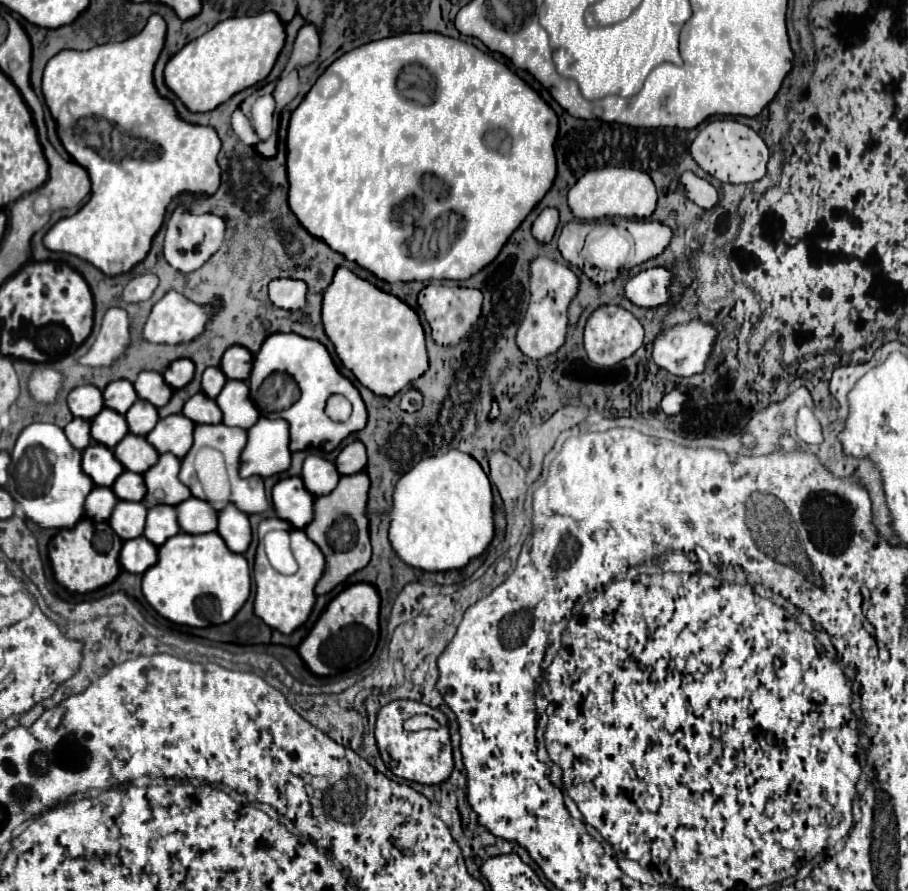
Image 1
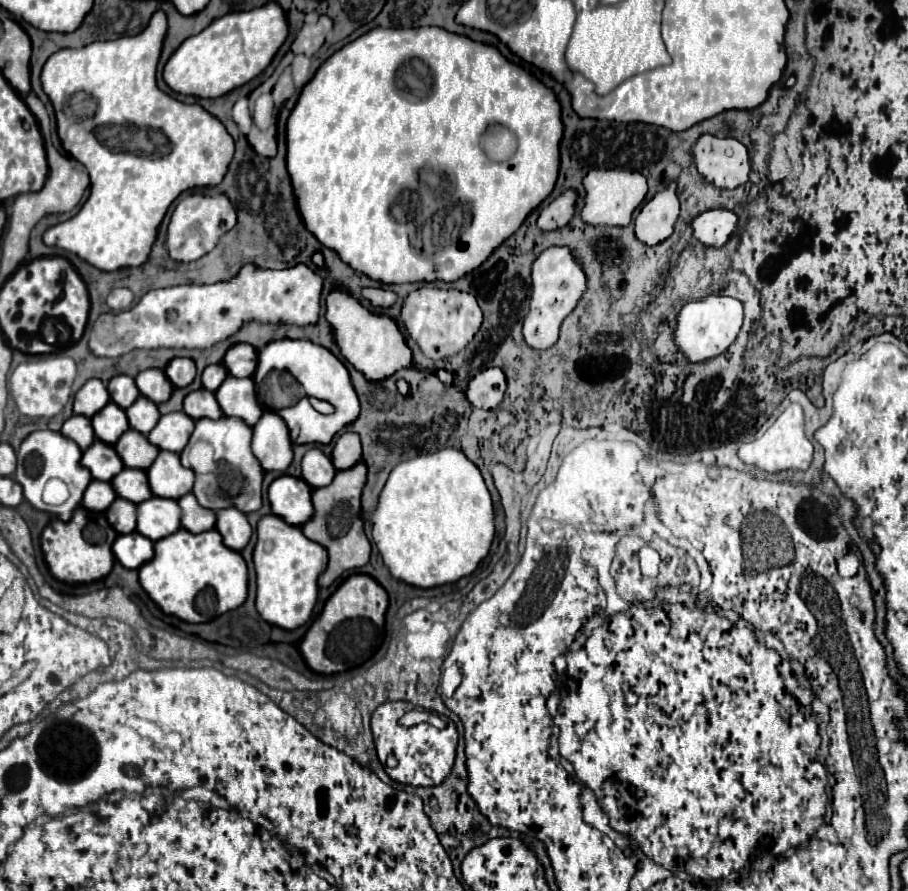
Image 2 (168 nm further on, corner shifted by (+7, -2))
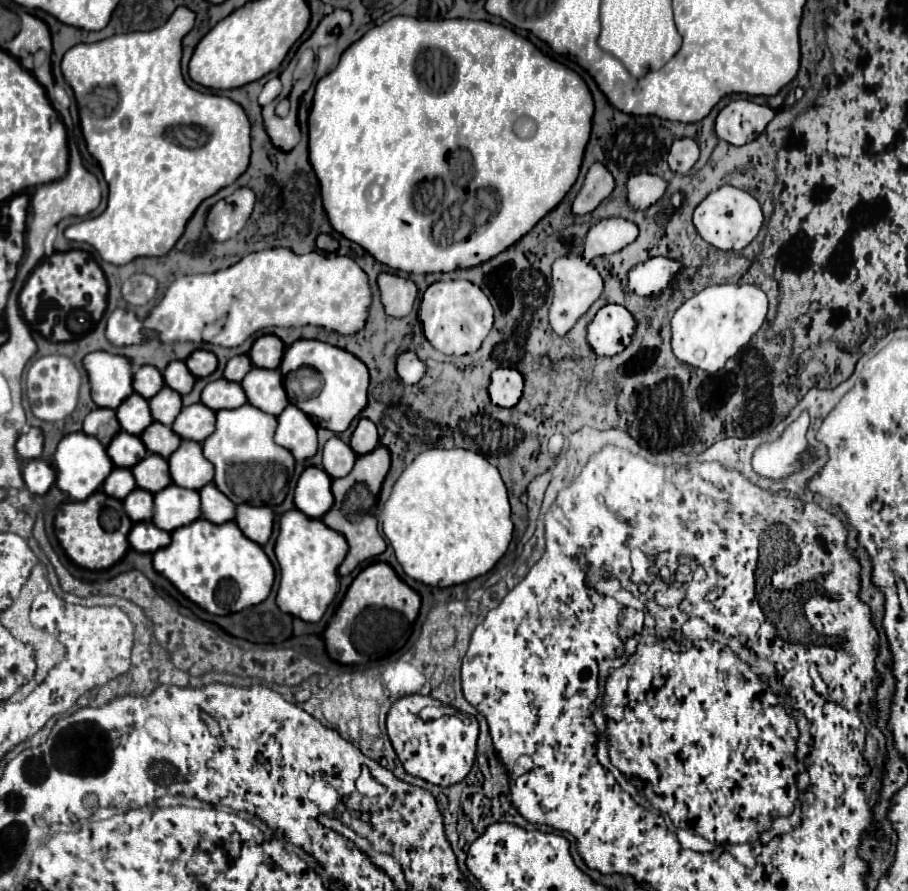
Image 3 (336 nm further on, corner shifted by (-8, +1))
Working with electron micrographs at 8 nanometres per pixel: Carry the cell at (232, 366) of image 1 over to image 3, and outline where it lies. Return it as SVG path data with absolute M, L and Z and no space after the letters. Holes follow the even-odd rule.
M262 335L256 339L256 343L250 349L250 359L256 367L264 367L264 369L278 369L282 363L282 355L284 355L286 345L282 343L280 337L276 335Z

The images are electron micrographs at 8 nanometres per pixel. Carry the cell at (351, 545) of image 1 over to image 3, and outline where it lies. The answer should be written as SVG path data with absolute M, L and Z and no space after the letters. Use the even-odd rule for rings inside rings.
M378 445L376 451L370 451L368 455L360 455L356 459L354 469L346 477L332 481L334 505L322 519L324 523L328 523L328 527L340 531L348 539L348 545L350 545L348 555L338 569L340 575L350 575L362 561L376 557L386 549L386 543L378 533L378 521L374 515L374 507L376 507L376 495L380 493L380 487L382 487L382 481L388 469L390 469L390 451L388 447Z

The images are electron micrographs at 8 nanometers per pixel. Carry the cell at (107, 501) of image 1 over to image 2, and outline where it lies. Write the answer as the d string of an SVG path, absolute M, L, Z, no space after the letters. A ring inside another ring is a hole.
M91 480L91 484L87 486L85 494L83 494L83 506L87 510L97 510L97 512L105 512L113 500L117 498L117 494L113 494L113 486L109 486L109 482L97 482Z

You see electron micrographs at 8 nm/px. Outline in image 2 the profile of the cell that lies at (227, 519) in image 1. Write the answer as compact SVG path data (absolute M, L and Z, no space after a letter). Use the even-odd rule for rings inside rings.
M233 506L217 510L215 530L223 536L223 544L237 552L243 550L251 538L251 526L245 514L241 514L239 510L233 510Z

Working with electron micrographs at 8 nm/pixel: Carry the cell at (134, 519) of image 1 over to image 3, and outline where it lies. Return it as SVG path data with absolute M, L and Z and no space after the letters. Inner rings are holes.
M136 487L126 499L124 499L124 509L128 511L128 517L138 523L138 521L150 521L152 511L154 511L154 495L150 491L144 491Z

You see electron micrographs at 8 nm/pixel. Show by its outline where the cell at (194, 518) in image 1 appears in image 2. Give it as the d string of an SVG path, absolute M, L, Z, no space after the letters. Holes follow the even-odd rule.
M185 494L179 498L181 506L181 526L191 534L201 534L205 530L213 530L215 526L215 512L203 508L193 494Z

